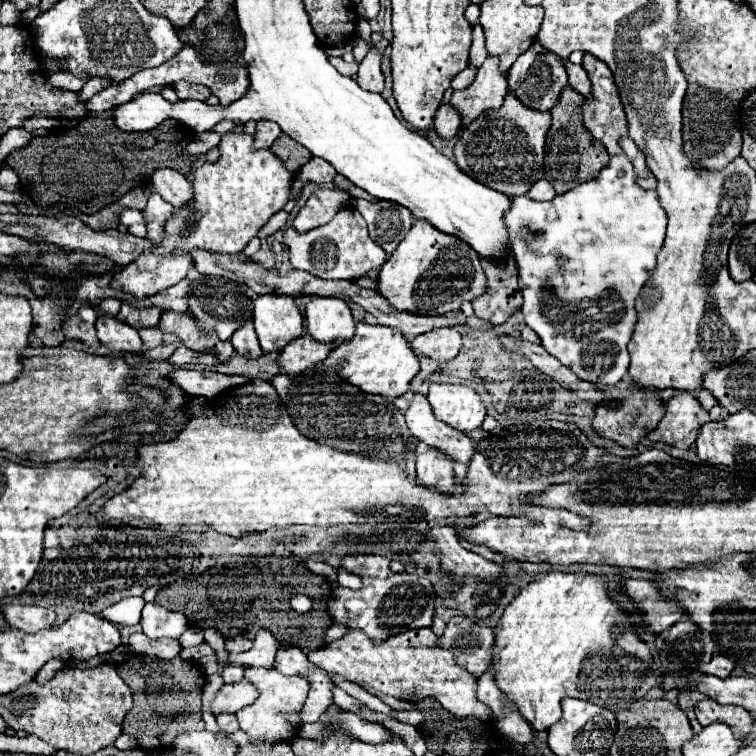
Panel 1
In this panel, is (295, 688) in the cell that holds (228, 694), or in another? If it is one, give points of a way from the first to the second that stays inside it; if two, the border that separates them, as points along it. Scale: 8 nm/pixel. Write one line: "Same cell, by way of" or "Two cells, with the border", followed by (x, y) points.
Two cells, with the border (236, 714), (243, 707), (252, 705), (258, 695), (255, 686), (250, 680), (244, 678)

